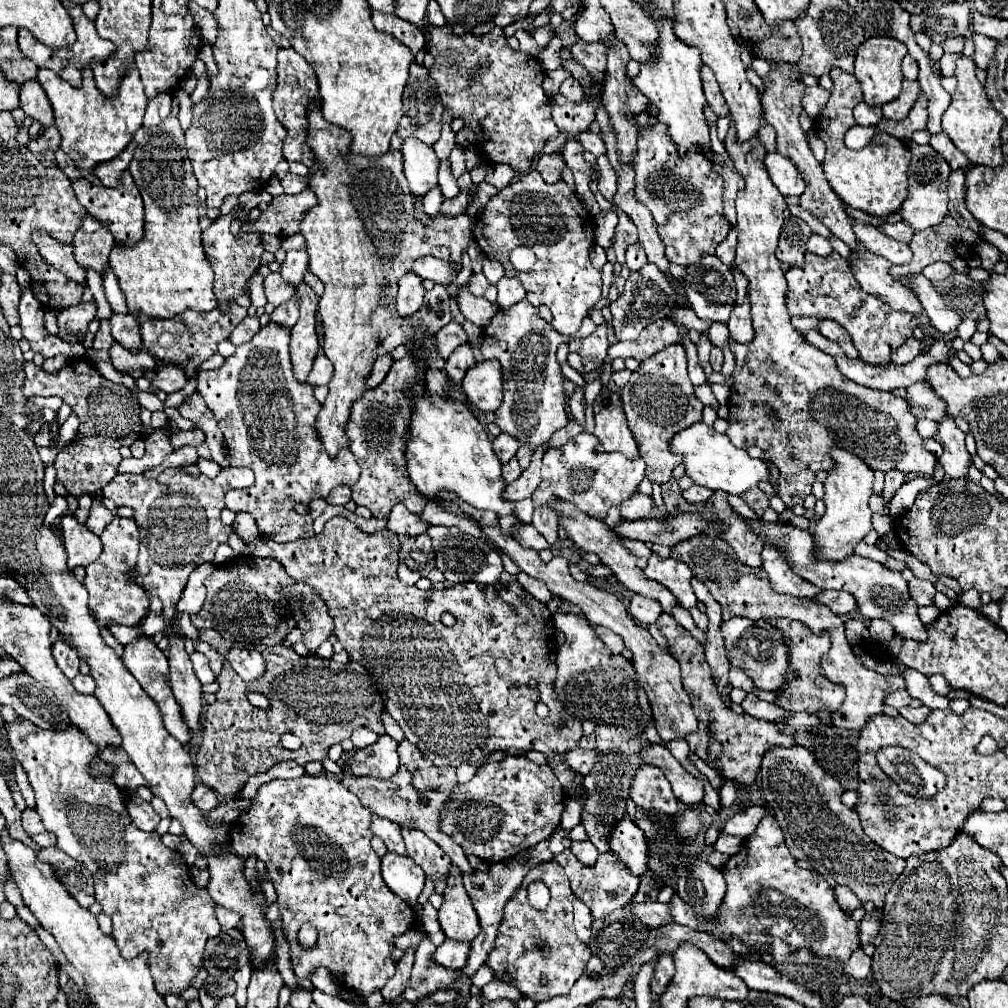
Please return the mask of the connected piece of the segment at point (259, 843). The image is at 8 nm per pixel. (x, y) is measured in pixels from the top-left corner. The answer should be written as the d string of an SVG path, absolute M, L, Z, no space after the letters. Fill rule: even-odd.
M305 774L297 780L271 780L271 782L265 782L257 796L253 798L253 806L251 810L245 812L245 822L233 822L231 824L231 844L233 844L233 850L243 856L243 858L249 858L249 856L257 856L259 860L265 862L269 874L271 874L271 882L275 886L275 892L277 892L277 904L281 908L281 918L283 918L283 930L287 934L287 940L291 942L291 962L293 962L293 970L295 970L295 976L297 978L311 978L311 974L323 966L331 972L331 976L347 990L355 992L359 998L369 998L373 992L381 990L385 986L385 982L389 978L395 976L395 960L391 958L391 952L395 948L395 938L405 934L409 928L413 928L417 924L417 912L415 908L411 908L407 902L403 902L399 896L395 896L395 892L389 890L389 886L383 882L383 876L381 876L381 858L373 852L371 848L371 830L369 830L369 822L371 822L371 810L367 810L359 798L355 794L351 794L335 776L331 774L321 774L321 776L311 776L311 774ZM309 922L315 926L317 930L317 942L315 946L311 948L303 948L301 942L297 940L297 932L299 928Z

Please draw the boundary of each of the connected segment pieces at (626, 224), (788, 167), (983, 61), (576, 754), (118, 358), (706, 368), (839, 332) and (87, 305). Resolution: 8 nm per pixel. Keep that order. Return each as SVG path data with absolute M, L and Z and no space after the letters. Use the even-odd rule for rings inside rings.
M617 210L617 214L619 214L619 224L617 224L617 232L615 232L613 250L615 250L616 261L624 264L625 254L623 252L629 244L637 242L637 226L633 224L633 220L625 212Z
M767 154L765 156L765 168L769 172L769 178L779 188L783 196L801 196L805 182L793 162L787 158L781 158L779 154Z
M973 34L971 38L973 38L973 42L975 42L975 54L973 54L973 60L975 60L977 68L987 70L989 62L993 60L997 42L991 40L991 38L987 38L987 36L981 36L981 34Z
M575 748L575 750L571 750L571 754L567 754L567 764L571 768L575 768L575 772L579 772L581 776L587 776L589 770L599 762L597 758L599 758L597 750Z
M115 344L109 354L111 354L113 366L119 372L123 370L123 372L131 374L133 378L141 378L147 370L157 370L157 360L151 354L147 354L145 348L139 348L133 352L133 350L127 350L127 348Z
M701 336L701 340L697 342L697 350L699 350L699 364L703 366L703 372L705 372L705 376L709 378L709 376L713 374L713 370L711 370L711 364L709 364L709 352L711 352L711 342L709 342L707 338L703 338L703 336Z
M821 320L821 322L819 322L819 330L821 330L821 334L823 334L825 338L837 342L849 358L857 358L857 350L855 350L855 346L853 346L853 342L851 342L851 336L847 334L847 330L845 330L843 326L839 326L839 324L833 322L833 320Z
M93 300L65 308L57 318L59 338L63 338L67 342L81 342L87 334L89 322L95 318L95 310L97 310L97 306Z

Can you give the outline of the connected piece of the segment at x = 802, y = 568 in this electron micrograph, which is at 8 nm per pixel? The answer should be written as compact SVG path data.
M749 520L753 530L763 534L767 542L779 546L785 552L787 562L791 562L795 574L799 574L801 578L807 578L811 584L819 586L819 588L835 588L835 590L847 590L849 594L853 594L853 598L857 600L857 608L859 612L867 618L883 618L887 622L891 622L891 626L895 628L895 634L901 636L903 640L917 640L917 642L927 642L927 626L919 620L919 606L917 602L911 598L909 594L909 586L907 580L901 576L901 572L889 570L885 568L881 562L875 562L871 558L863 558L853 554L851 558L847 558L845 562L819 562L815 558L811 558L811 546L813 546L813 538L809 534L809 530L799 530L791 524L765 524L761 520Z

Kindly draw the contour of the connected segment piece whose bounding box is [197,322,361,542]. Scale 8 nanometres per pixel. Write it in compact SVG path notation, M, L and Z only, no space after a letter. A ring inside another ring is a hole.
M267 324L263 326L247 344L239 346L237 352L225 358L221 368L199 372L197 390L207 402L209 410L215 414L215 420L225 436L229 446L231 466L249 468L255 472L255 484L245 490L229 490L225 494L225 504L233 512L249 512L259 524L259 532L275 542L293 542L313 536L313 518L309 514L309 502L315 498L327 498L327 494L339 486L353 486L359 480L359 464L353 458L349 448L341 448L335 458L323 450L323 442L315 432L315 418L321 410L321 402L313 394L313 386L307 382L297 382L293 376L293 364L289 354L291 334L287 328ZM301 502L307 510L299 514L295 504Z

